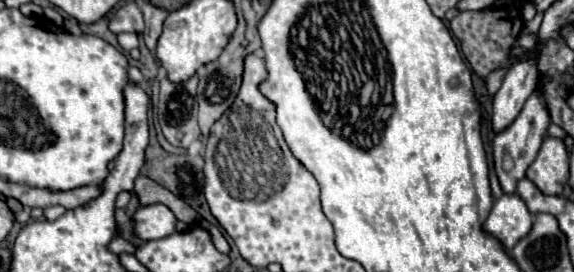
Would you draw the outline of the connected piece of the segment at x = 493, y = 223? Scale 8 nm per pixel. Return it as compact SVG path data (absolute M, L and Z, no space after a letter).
M503 194L497 198L489 218L485 220L485 232L497 236L505 250L511 250L521 240L521 236L529 232L531 226L531 212L519 194Z

